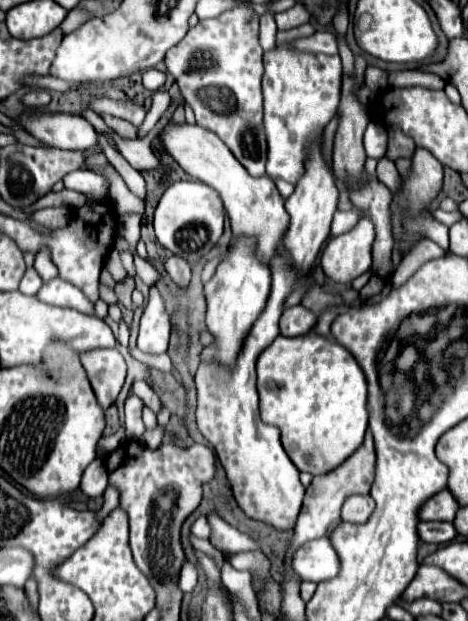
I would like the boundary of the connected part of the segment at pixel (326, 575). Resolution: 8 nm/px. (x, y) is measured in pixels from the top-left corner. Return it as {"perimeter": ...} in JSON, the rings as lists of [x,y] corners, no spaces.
{"perimeter":[[[327,537],[305,543],[295,553],[295,571],[303,581],[327,581],[339,575],[339,555]]]}

